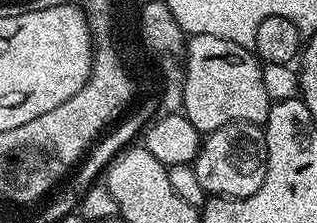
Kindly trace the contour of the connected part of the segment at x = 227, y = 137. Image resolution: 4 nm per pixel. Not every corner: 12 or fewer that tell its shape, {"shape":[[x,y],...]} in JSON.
{"shape":[[210,132],[193,164],[208,196],[244,199],[265,181],[267,144]]}

